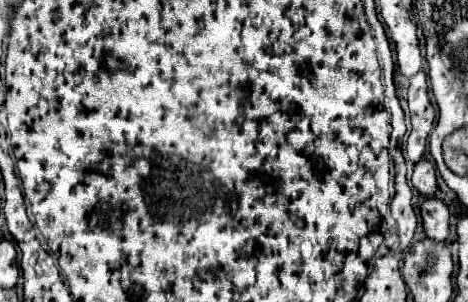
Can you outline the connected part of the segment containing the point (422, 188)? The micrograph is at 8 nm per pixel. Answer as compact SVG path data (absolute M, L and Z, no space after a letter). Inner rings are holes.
M419 160L419 164L415 164L415 170L413 170L413 178L411 178L413 186L417 188L417 192L421 196L433 196L435 190L437 190L437 174L435 174L435 168L429 160Z

